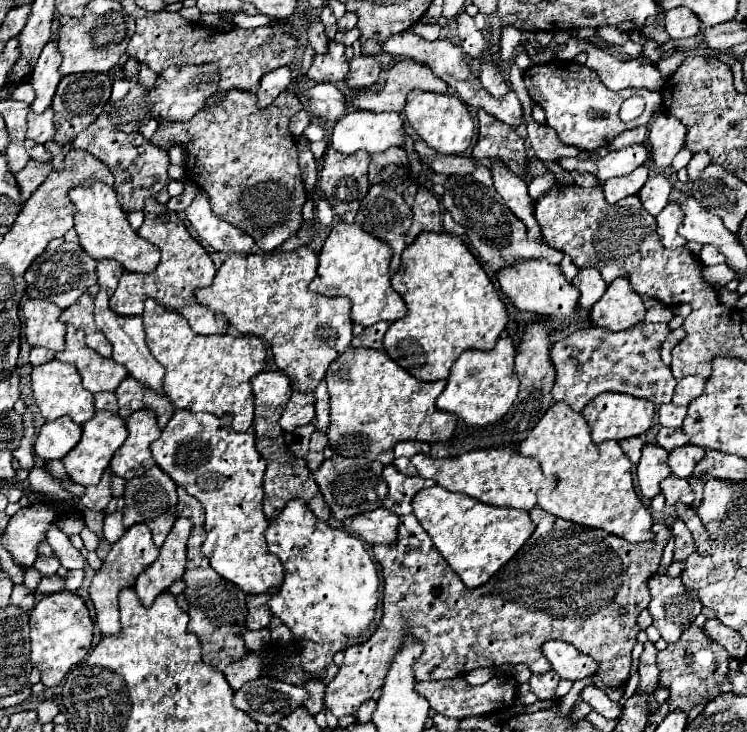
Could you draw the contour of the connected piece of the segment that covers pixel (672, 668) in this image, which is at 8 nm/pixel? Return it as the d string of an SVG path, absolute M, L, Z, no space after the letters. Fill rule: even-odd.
M687 627L683 635L679 637L679 643L669 643L667 649L657 653L657 667L659 667L659 687L669 691L667 703L669 711L691 711L693 707L711 701L711 697L717 697L721 693L731 691L731 683L727 681L729 673L729 659L727 651L713 643L701 627Z

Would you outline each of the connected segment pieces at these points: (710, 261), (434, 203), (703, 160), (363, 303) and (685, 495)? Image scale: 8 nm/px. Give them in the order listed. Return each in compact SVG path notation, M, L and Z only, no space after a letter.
M703 245L701 251L699 251L699 259L703 265L717 265L717 263L723 263L723 255L711 247L711 245Z
M423 185L415 195L411 209L413 209L413 223L407 231L407 245L413 243L421 231L435 231L435 233L441 231L443 223L441 223L439 201Z
M705 151L695 153L693 159L691 159L689 165L687 165L687 175L689 175L689 179L691 179L691 181L693 181L693 179L699 179L701 173L703 173L703 169L705 169L709 163L711 163L711 159L709 159L709 155L707 155Z
M335 223L329 237L325 239L325 245L319 253L319 267L315 279L309 283L309 289L327 297L343 295L353 301L353 323L359 323L363 327L369 327L377 321L397 321L401 319L407 309L405 301L397 295L397 291L391 287L391 247L383 243L381 239L375 239L367 235L359 223Z
M669 475L667 479L661 481L661 493L665 495L667 507L675 505L677 501L691 505L693 499L695 499L689 481L687 481L687 479L679 479L679 477L675 477L675 475Z

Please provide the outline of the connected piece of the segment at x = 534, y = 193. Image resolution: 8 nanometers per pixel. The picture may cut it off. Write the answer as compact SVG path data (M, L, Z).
M547 171L545 175L541 177L535 177L531 183L529 183L529 195L533 201L537 201L541 195L545 195L551 187L555 185L555 175L551 171Z

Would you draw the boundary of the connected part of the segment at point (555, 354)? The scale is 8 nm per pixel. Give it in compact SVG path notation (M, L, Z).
M641 323L625 331L607 331L603 327L591 327L583 331L575 331L573 335L553 343L549 351L549 359L555 367L555 385L553 385L553 399L555 401L565 401L571 405L573 411L581 411L593 397L597 397L603 391L615 391L615 393L627 393L633 397L643 397L653 401L657 407L661 403L669 403L673 397L675 389L675 377L671 375L669 367L663 365L659 357L661 343L667 339L669 329L667 325L653 325L653 323Z

